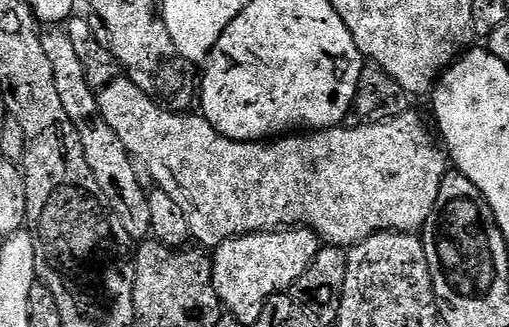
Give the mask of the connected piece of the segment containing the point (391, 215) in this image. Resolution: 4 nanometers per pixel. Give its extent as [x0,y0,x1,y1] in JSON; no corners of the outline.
[96,79,446,250]

